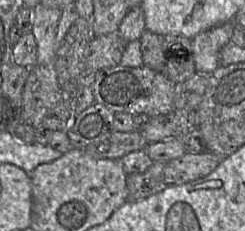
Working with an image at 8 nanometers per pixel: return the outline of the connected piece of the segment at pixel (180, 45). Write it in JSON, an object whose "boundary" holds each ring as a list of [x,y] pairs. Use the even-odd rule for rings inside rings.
{"boundary":[[[145,29],[139,38],[143,65],[174,83],[188,79],[195,72],[192,38],[156,34]]]}

